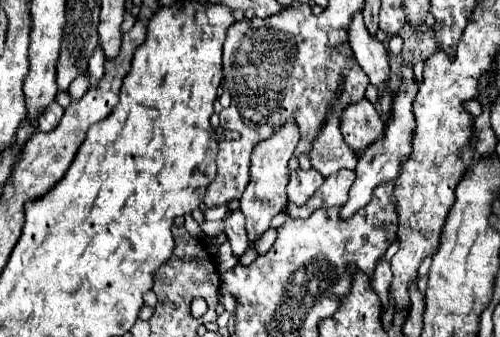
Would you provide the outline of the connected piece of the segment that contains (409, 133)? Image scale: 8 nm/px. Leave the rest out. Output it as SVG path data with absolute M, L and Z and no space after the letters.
M405 64L401 68L401 88L397 92L397 96L393 98L393 108L391 108L391 118L385 126L385 132L383 132L383 138L375 140L371 146L367 146L367 150L363 152L363 156L359 158L359 164L355 168L357 172L357 180L353 182L351 190L349 190L349 200L347 204L341 208L339 212L339 218L341 220L347 220L351 218L359 208L363 208L369 200L371 200L371 192L373 188L377 188L379 184L385 184L385 182L395 182L401 174L401 166L403 162L409 158L411 154L411 140L413 140L413 134L415 134L415 116L413 116L413 102L415 102L415 96L417 96L417 80L415 80L415 72L413 72L413 64Z

